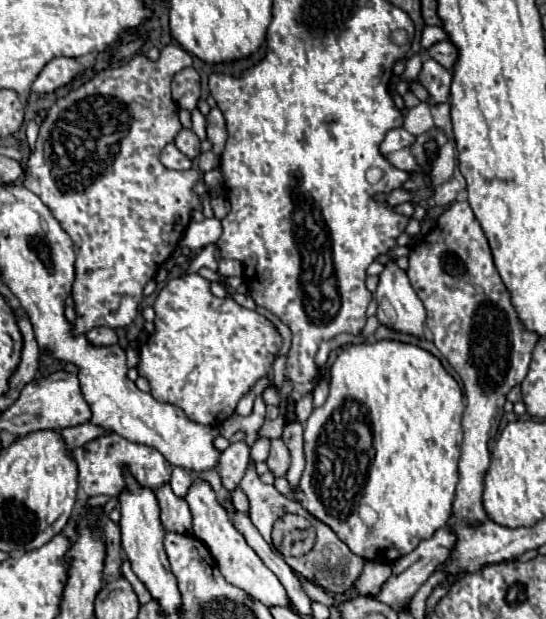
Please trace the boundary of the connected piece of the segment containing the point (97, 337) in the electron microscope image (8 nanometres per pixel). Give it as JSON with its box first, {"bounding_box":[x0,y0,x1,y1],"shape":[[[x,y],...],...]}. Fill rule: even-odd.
{"bounding_box":[87,326,119,346],"shape":[[[101,326],[101,328],[89,330],[89,332],[87,332],[87,340],[89,340],[93,346],[113,346],[113,344],[119,342],[119,336],[117,336],[115,330]]]}

